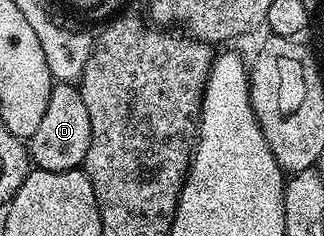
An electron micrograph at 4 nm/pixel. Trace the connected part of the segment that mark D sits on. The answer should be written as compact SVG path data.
M55 83L48 94L48 107L36 134L28 141L28 155L34 168L63 172L82 168L86 162L88 146L92 142L92 122L88 122L88 109L84 106L82 89L77 83Z

